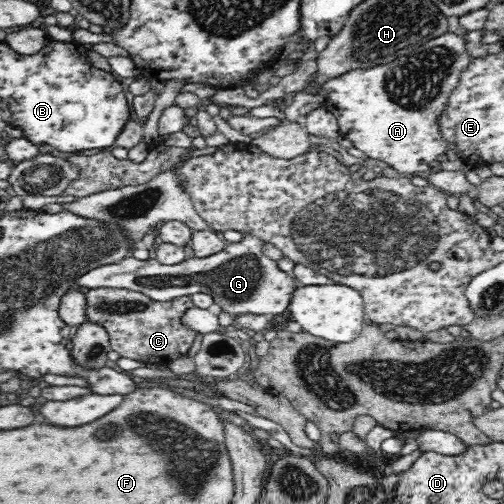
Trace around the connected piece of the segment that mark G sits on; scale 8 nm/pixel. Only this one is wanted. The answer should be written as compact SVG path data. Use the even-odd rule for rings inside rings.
M244 234L240 241L231 243L224 250L206 258L195 256L179 262L165 265L156 259L137 260L128 256L119 262L106 264L91 270L78 278L77 286L88 288L123 288L139 292L154 300L168 302L173 298L203 292L213 296L214 302L222 309L237 315L252 313L272 316L282 314L292 298L298 283L295 278L278 269L262 250L265 242L252 234Z

